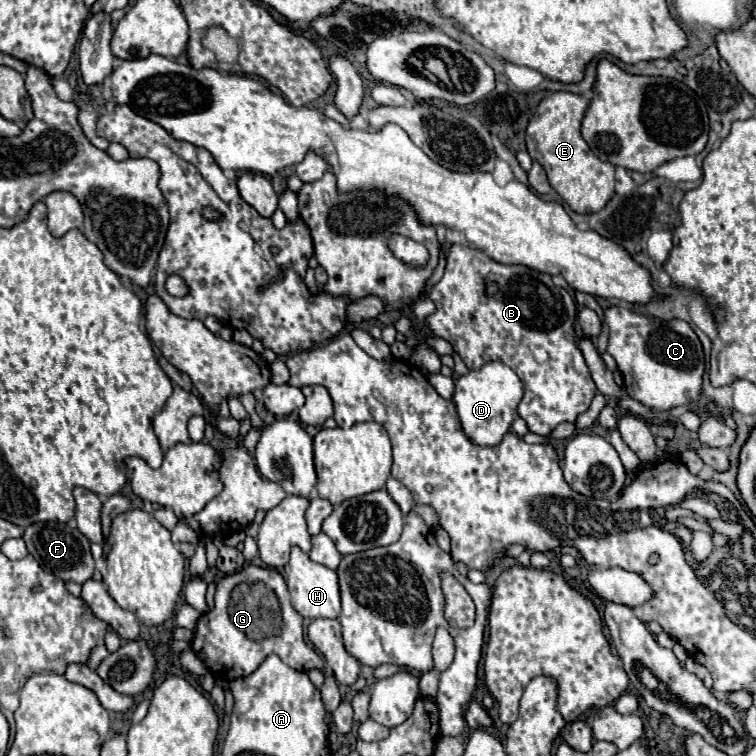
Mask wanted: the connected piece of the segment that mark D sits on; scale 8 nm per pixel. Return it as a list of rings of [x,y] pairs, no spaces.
[[[492,361],[492,363],[484,363],[480,369],[472,369],[466,375],[460,375],[454,383],[452,401],[456,405],[464,433],[476,445],[494,447],[510,431],[522,395],[524,395],[524,387],[518,375],[508,365]]]

